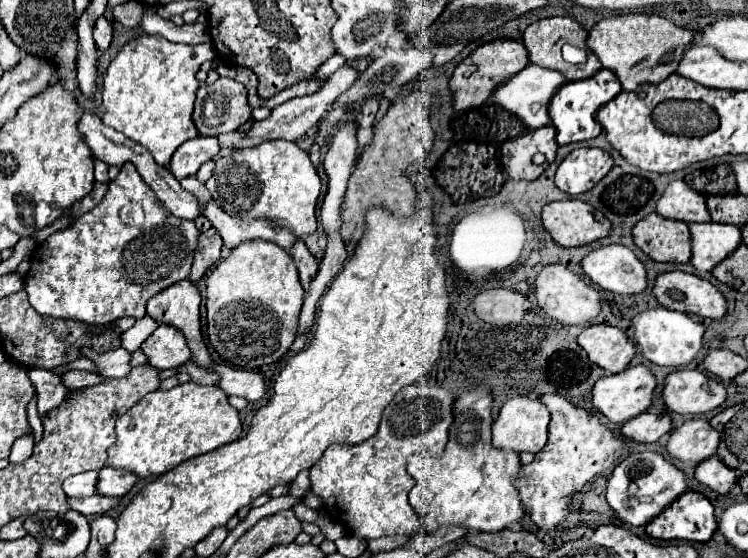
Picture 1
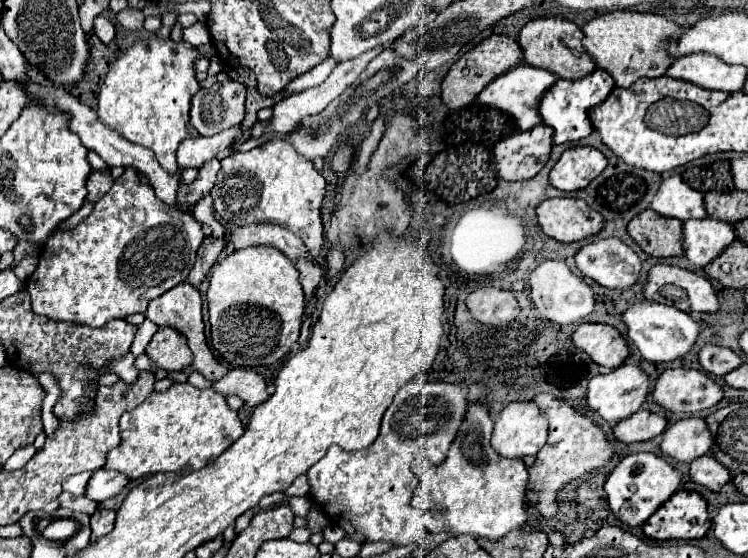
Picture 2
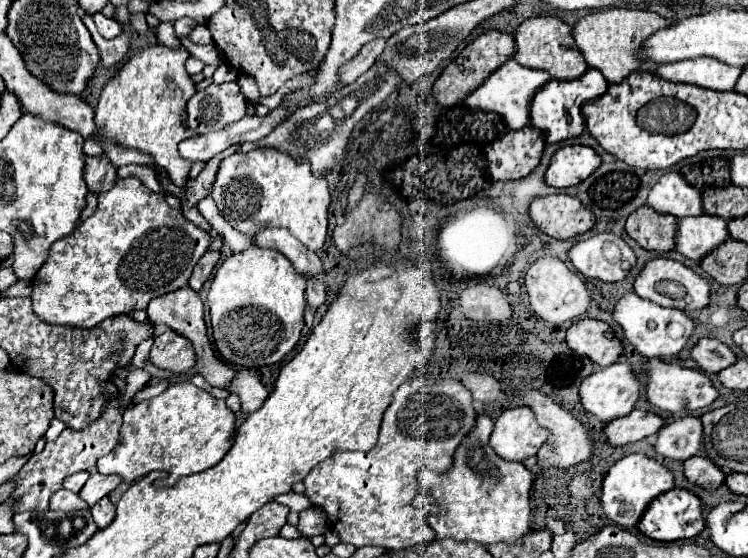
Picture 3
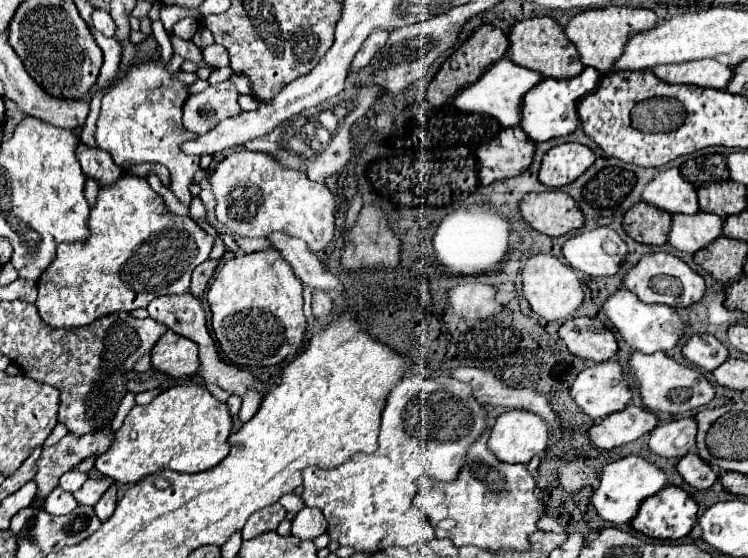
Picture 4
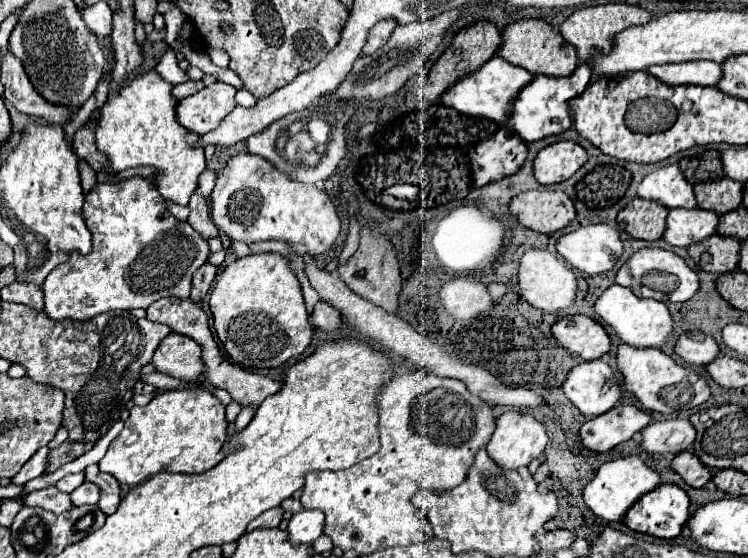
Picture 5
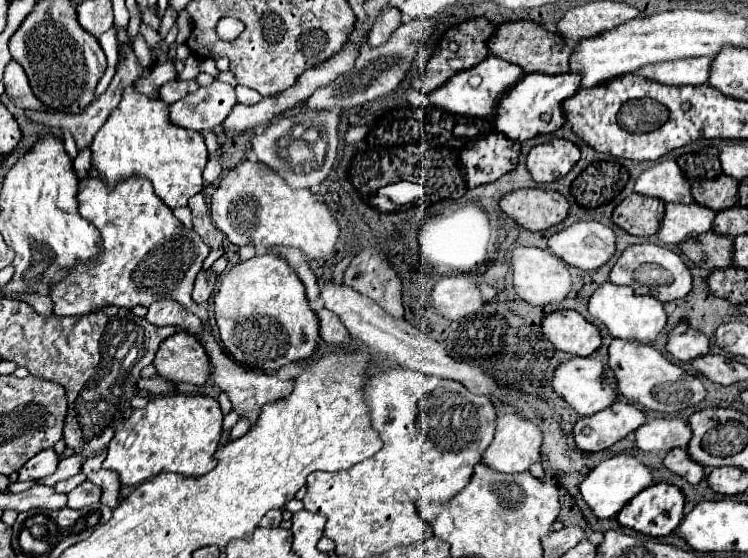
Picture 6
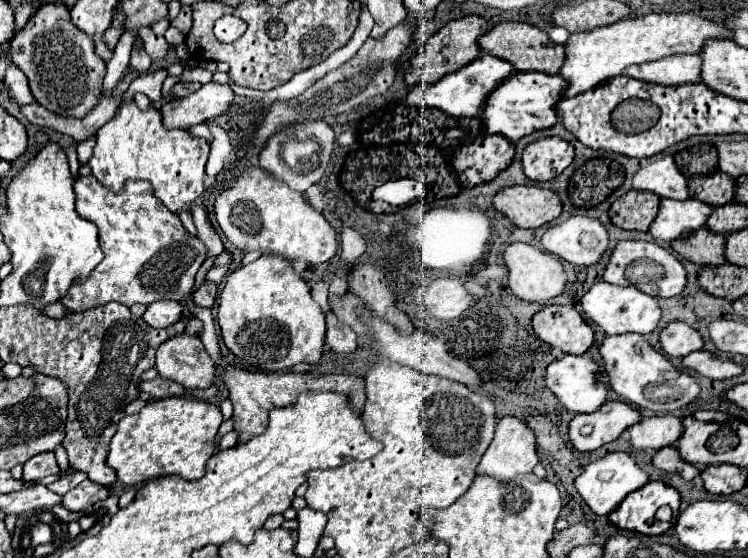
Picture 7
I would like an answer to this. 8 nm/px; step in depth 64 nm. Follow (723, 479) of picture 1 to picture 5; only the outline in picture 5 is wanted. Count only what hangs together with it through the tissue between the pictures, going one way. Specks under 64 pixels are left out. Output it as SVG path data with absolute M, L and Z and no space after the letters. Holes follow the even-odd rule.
M682 452L672 460L672 470L678 472L692 488L702 488L712 480L712 470L700 464L700 458L690 452Z

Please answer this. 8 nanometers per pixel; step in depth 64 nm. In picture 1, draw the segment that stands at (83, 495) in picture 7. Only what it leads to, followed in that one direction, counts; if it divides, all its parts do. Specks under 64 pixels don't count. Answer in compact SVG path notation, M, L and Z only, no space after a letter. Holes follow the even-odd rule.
M104 466L100 470L98 494L102 494L102 496L124 496L132 490L132 486L136 482L138 482L138 476L132 476L132 472L124 472L124 468Z

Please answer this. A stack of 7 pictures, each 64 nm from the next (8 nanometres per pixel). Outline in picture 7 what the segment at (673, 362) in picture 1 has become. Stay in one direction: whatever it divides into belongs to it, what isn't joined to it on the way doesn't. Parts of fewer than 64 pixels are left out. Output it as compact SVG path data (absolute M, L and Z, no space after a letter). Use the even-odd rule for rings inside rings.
M598 282L594 284L582 298L582 308L586 312L586 316L596 322L598 326L604 328L604 332L610 334L628 334L628 332L636 332L636 334L650 334L656 330L658 322L660 322L660 306L658 300L654 296L648 296L640 290L636 290L634 286L612 286L608 282Z

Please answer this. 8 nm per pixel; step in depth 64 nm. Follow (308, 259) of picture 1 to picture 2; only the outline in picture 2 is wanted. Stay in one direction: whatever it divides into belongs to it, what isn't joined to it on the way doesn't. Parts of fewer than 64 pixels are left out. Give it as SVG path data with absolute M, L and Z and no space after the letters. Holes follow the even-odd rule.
M296 260L296 268L300 272L300 282L304 286L306 300L310 300L314 296L316 286L320 284L324 272L322 272L322 268L318 264L308 264L308 260Z

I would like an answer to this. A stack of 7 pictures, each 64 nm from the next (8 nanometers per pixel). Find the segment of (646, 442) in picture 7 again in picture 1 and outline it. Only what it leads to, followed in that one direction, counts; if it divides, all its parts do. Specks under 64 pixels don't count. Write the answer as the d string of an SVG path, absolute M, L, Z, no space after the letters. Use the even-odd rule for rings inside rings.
M696 418L672 430L666 450L676 460L700 464L702 460L708 460L716 454L718 444L720 434L708 424L708 420Z

